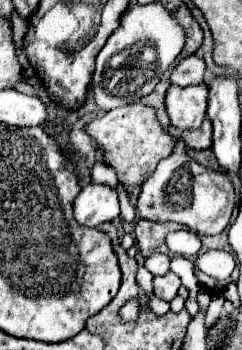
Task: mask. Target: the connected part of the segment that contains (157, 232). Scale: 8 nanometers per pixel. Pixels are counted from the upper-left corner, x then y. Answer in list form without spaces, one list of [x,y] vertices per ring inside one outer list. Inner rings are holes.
[[[139,218],[135,222],[135,240],[139,244],[141,254],[147,258],[153,252],[165,252],[167,256],[173,258],[173,254],[165,246],[165,236],[167,232],[181,228],[183,228],[181,224],[173,224],[173,222],[145,222],[143,218]]]

